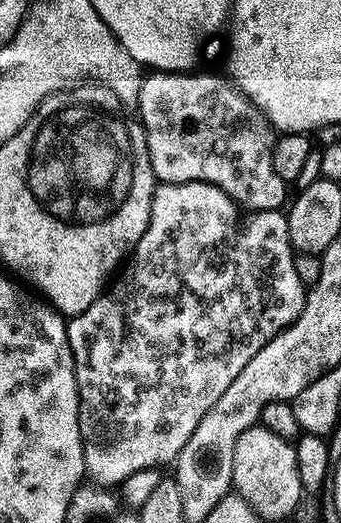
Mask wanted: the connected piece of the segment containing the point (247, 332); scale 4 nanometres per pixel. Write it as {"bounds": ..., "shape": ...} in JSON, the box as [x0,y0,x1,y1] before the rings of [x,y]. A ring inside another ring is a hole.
{"bounds":[67,182,307,484],"shape":[[[168,182],[159,185],[154,191],[148,228],[134,245],[124,269],[113,279],[109,289],[83,314],[77,314],[67,321],[68,344],[72,348],[76,368],[84,464],[86,474],[94,477],[91,479],[95,483],[121,484],[128,480],[128,476],[132,476],[132,472],[162,468],[165,467],[165,462],[173,463],[184,444],[188,444],[192,432],[196,432],[196,424],[200,424],[200,420],[204,420],[204,416],[220,400],[220,396],[224,396],[228,384],[232,384],[232,380],[240,376],[244,364],[248,364],[248,360],[252,360],[252,356],[256,356],[256,352],[260,352],[260,348],[264,348],[268,340],[275,338],[300,316],[306,303],[307,287],[303,286],[300,276],[296,276],[296,251],[290,242],[286,214],[282,210],[255,210],[247,213],[247,218],[238,218],[238,213],[238,203],[231,200],[223,190],[207,182]]]}

